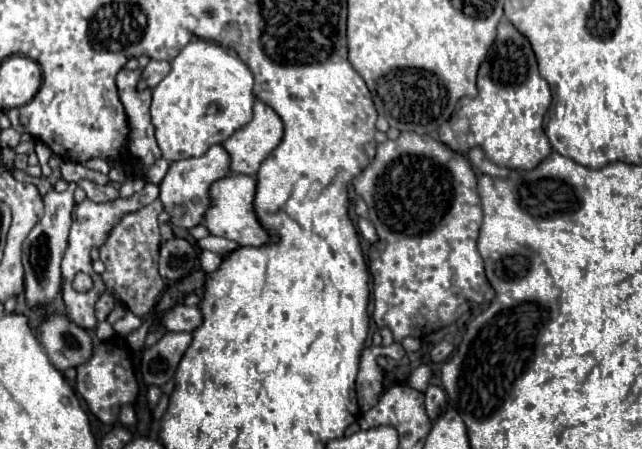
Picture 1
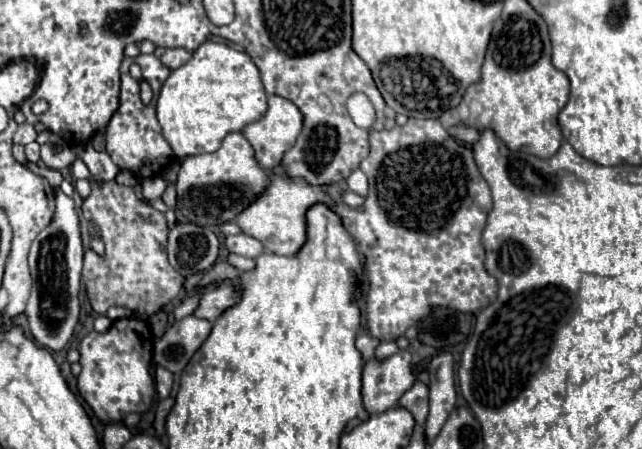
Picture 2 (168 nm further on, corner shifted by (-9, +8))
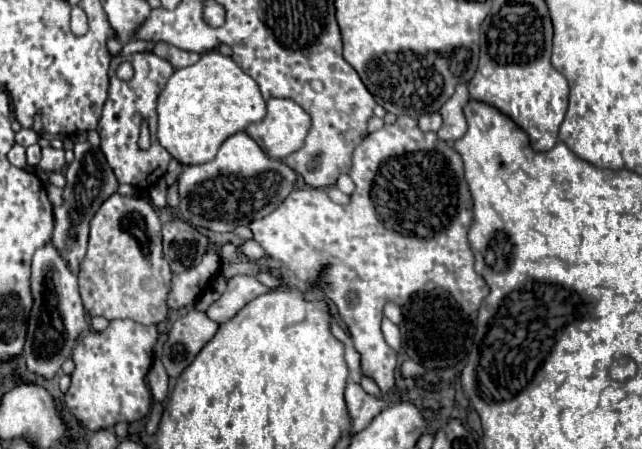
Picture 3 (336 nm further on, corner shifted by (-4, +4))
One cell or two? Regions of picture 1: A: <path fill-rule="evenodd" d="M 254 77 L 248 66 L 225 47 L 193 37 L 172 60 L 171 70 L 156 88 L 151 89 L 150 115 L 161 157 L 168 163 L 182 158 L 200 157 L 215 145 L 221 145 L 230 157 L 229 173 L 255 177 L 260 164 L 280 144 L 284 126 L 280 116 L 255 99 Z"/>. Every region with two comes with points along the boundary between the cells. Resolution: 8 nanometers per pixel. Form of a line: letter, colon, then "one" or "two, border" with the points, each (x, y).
A: two, border (255, 99), (252, 105), (252, 117), (236, 129), (221, 145)

